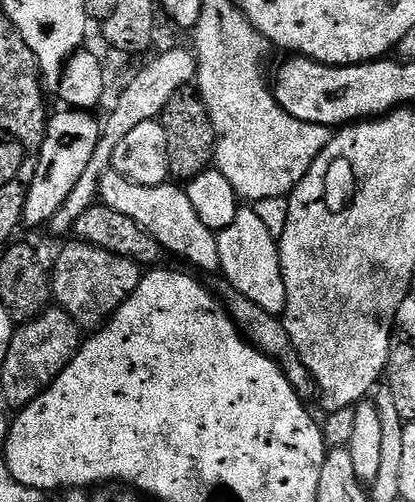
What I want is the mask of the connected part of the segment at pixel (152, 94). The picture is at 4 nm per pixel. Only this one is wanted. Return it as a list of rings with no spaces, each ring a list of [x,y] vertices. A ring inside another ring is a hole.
[[[191,49],[168,50],[165,54],[158,55],[153,62],[146,63],[133,76],[132,83],[121,92],[120,99],[117,100],[108,122],[106,118],[103,123],[98,148],[94,152],[86,172],[82,172],[82,180],[78,180],[78,184],[74,184],[74,192],[70,192],[70,196],[66,196],[66,204],[62,204],[62,208],[52,218],[50,230],[56,234],[64,234],[67,230],[69,233],[75,227],[78,216],[82,216],[82,212],[86,212],[91,206],[97,205],[100,176],[111,167],[114,148],[118,146],[119,141],[133,128],[138,128],[138,124],[159,119],[160,113],[166,108],[166,100],[170,100],[170,96],[174,96],[174,92],[185,89],[195,77],[196,55]]]

